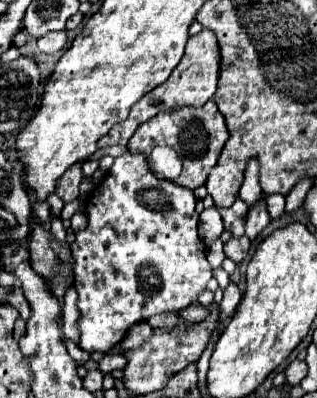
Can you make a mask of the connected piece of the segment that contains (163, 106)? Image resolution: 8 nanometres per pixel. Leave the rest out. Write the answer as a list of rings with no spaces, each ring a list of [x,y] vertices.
[[[203,28],[199,34],[189,36],[187,40],[187,48],[185,54],[181,58],[181,62],[177,64],[177,68],[171,72],[169,80],[165,80],[165,84],[153,88],[153,92],[147,92],[129,112],[129,118],[121,124],[115,124],[107,136],[99,138],[97,148],[105,148],[105,146],[127,146],[129,138],[133,136],[133,132],[137,130],[139,124],[147,122],[149,118],[153,118],[157,112],[163,110],[171,110],[171,108],[181,108],[181,106],[203,106],[207,100],[213,98],[215,90],[217,90],[217,80],[219,80],[219,44],[217,38],[211,30]]]

